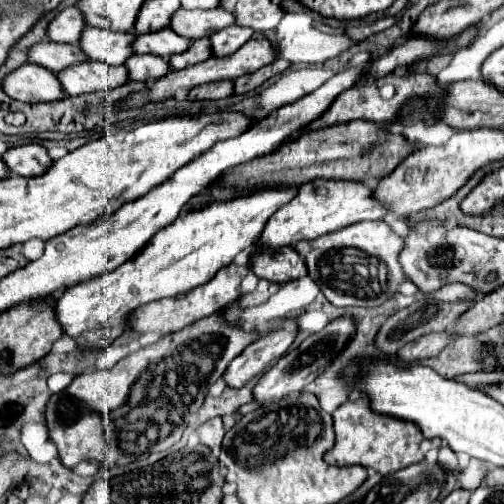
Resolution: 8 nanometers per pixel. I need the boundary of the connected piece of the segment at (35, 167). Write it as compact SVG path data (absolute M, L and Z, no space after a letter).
M21 145L21 147L11 147L5 155L1 155L5 165L13 175L19 177L37 177L43 175L53 159L49 157L47 149L43 145Z

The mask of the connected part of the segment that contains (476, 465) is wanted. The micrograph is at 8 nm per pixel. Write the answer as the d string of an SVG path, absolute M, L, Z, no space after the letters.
M471 459L469 465L467 465L467 467L461 471L461 475L459 475L459 485L461 485L463 489L475 489L475 487L481 485L483 479L485 479L485 471L481 469L481 461Z

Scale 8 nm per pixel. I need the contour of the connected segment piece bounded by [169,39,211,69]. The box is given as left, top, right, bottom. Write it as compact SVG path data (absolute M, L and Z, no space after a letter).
M195 39L195 41L191 41L191 47L187 51L183 51L183 55L171 55L169 65L171 65L171 69L183 69L189 65L201 63L209 57L211 57L209 39Z

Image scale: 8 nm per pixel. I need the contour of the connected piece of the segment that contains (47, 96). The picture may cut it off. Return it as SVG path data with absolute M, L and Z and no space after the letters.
M23 63L23 67L17 67L11 71L11 75L5 75L3 91L7 91L11 99L27 103L55 101L65 97L57 77L35 63Z

